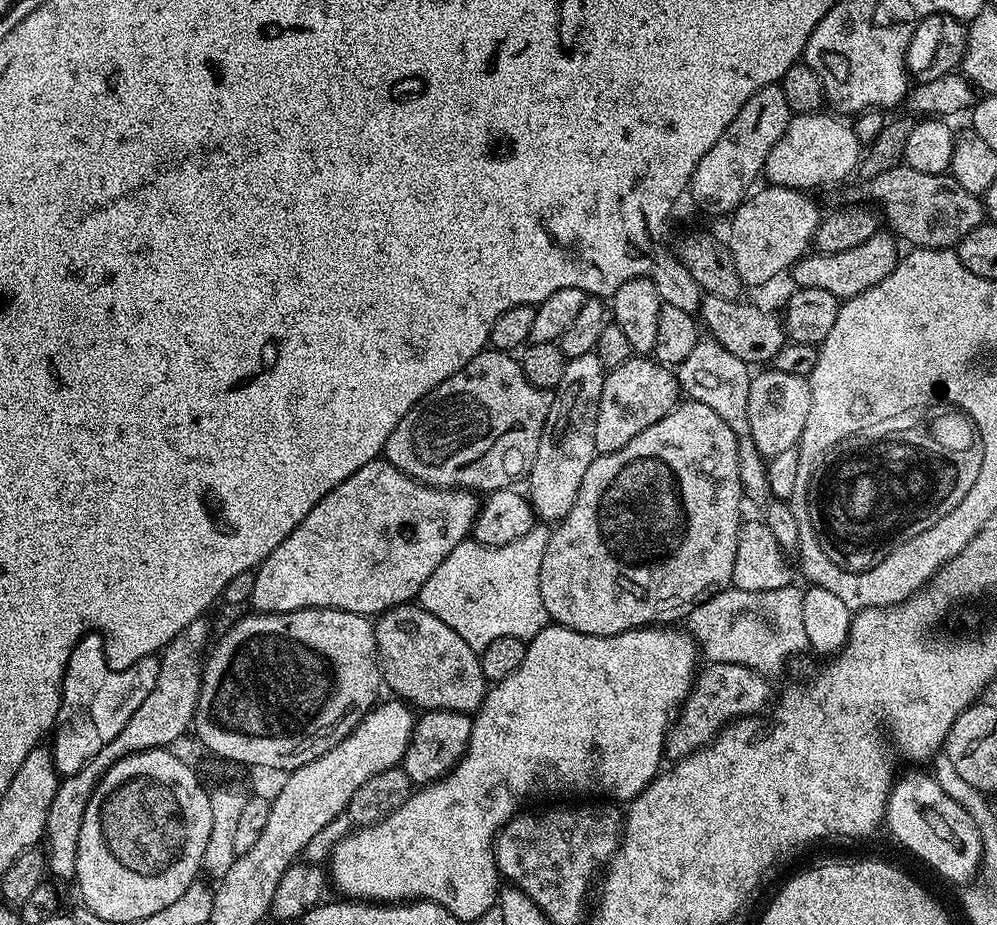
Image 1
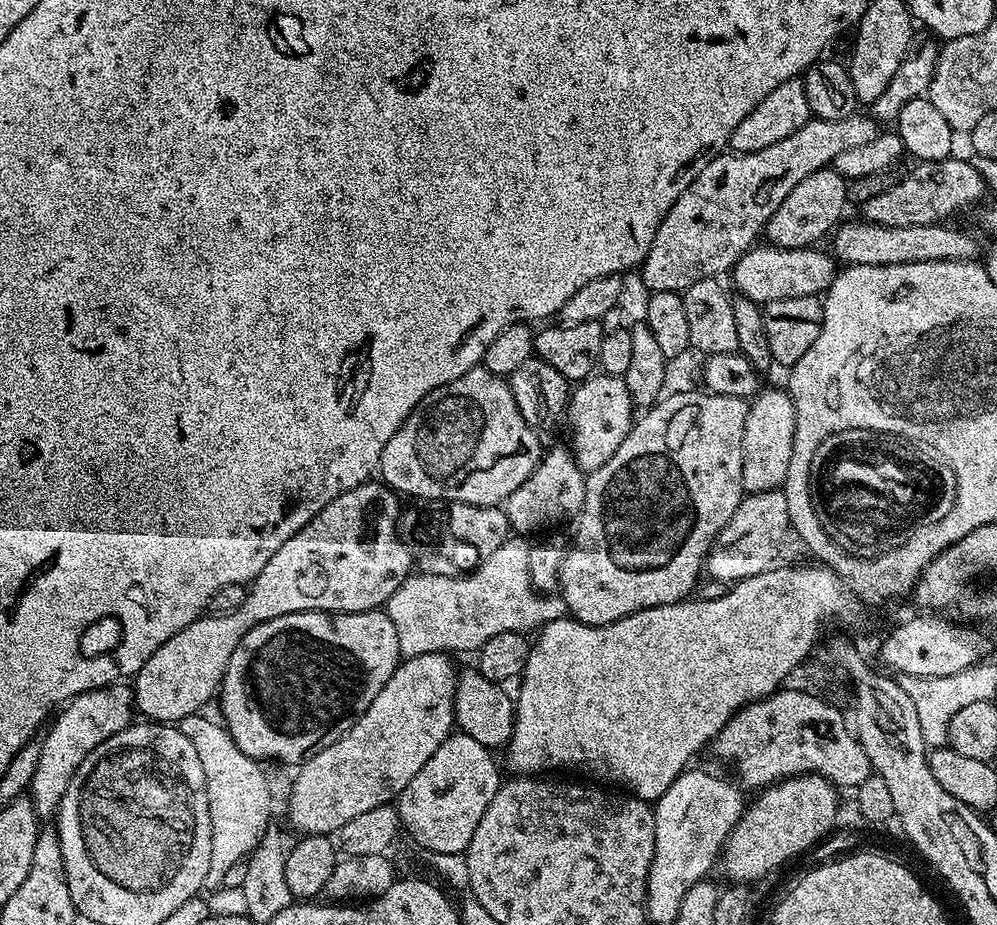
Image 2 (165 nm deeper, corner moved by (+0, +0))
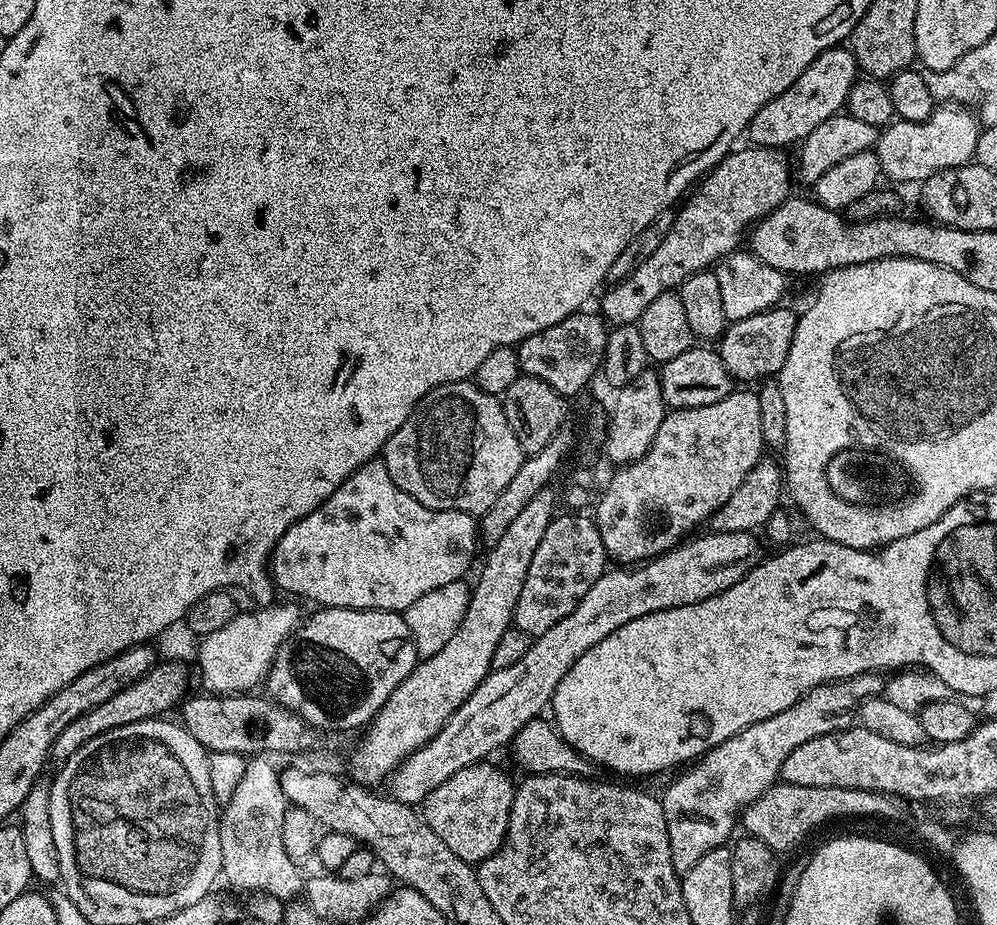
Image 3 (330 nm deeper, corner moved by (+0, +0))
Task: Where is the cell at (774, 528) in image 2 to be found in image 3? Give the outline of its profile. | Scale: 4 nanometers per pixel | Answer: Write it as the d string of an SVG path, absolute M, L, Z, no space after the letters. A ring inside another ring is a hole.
M709 531L707 535L685 539L670 551L637 563L635 566L612 566L605 570L574 606L574 610L570 611L570 614L566 614L561 621L555 622L554 626L545 633L537 635L532 641L530 650L526 650L526 654L520 661L514 662L514 666L506 666L489 672L487 678L476 687L474 694L470 694L470 698L466 698L466 702L458 706L458 710L448 719L446 726L442 726L442 730L438 730L434 738L430 738L421 748L414 750L414 754L406 757L404 763L399 764L392 771L390 796L398 802L411 806L423 805L430 790L434 790L434 786L442 786L442 782L446 782L450 774L471 764L487 761L491 757L488 755L498 751L503 744L504 747L511 745L512 739L522 730L522 726L537 719L543 713L540 711L543 708L545 711L551 705L554 690L558 690L558 682L566 678L570 666L574 666L574 662L578 662L578 658L582 658L582 654L586 654L590 646L598 646L602 638L614 634L618 626L626 626L626 622L634 622L634 618L642 618L651 612L661 612L678 606L690 606L694 602L702 602L714 594L724 592L730 586L734 586L734 582L746 576L762 559L759 535L750 532L714 531Z

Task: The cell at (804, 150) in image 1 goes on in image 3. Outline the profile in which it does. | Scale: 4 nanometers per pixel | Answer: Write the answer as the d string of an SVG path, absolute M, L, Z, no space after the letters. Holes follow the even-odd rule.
M940 106L930 114L928 120L920 124L899 118L893 119L887 127L879 133L874 149L878 162L880 163L881 173L892 180L901 180L908 184L911 180L922 182L926 178L933 176L935 172L957 168L963 164L973 163L976 155L976 147L980 138L981 123L971 111L961 106Z

